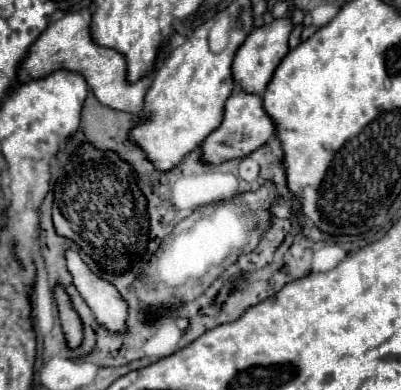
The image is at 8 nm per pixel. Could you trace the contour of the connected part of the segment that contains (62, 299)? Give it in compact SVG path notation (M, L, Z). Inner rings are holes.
M55 285L53 289L53 297L59 309L59 321L61 321L61 329L65 333L65 341L69 349L77 349L83 343L83 321L81 315L73 309L71 305L71 297L65 293L63 285Z

